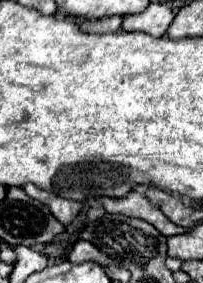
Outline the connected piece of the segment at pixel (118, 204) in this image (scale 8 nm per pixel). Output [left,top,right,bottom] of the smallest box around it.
[101,190,187,238]

